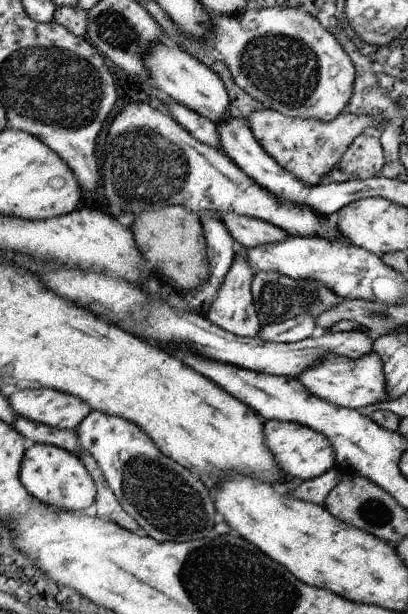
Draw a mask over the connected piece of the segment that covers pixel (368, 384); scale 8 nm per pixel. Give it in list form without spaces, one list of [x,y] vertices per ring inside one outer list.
[[[374,351],[358,360],[326,355],[297,379],[300,379],[309,393],[339,407],[358,409],[360,406],[372,406],[376,402],[390,401],[383,362]]]

